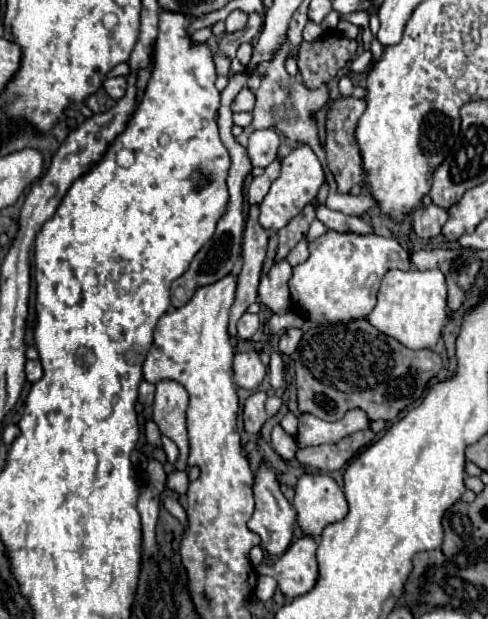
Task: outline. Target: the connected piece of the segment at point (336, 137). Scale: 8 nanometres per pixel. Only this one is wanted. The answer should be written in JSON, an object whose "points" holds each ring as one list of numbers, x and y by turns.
{"points":[[339,98,329,114,327,114,327,138,325,138,325,154,329,168,337,180,339,192,349,192,355,184,361,184,365,180,365,170,363,170,363,160,359,156,359,144,355,140,355,128,359,124,359,116,365,112,367,102,357,100,357,98]]}

